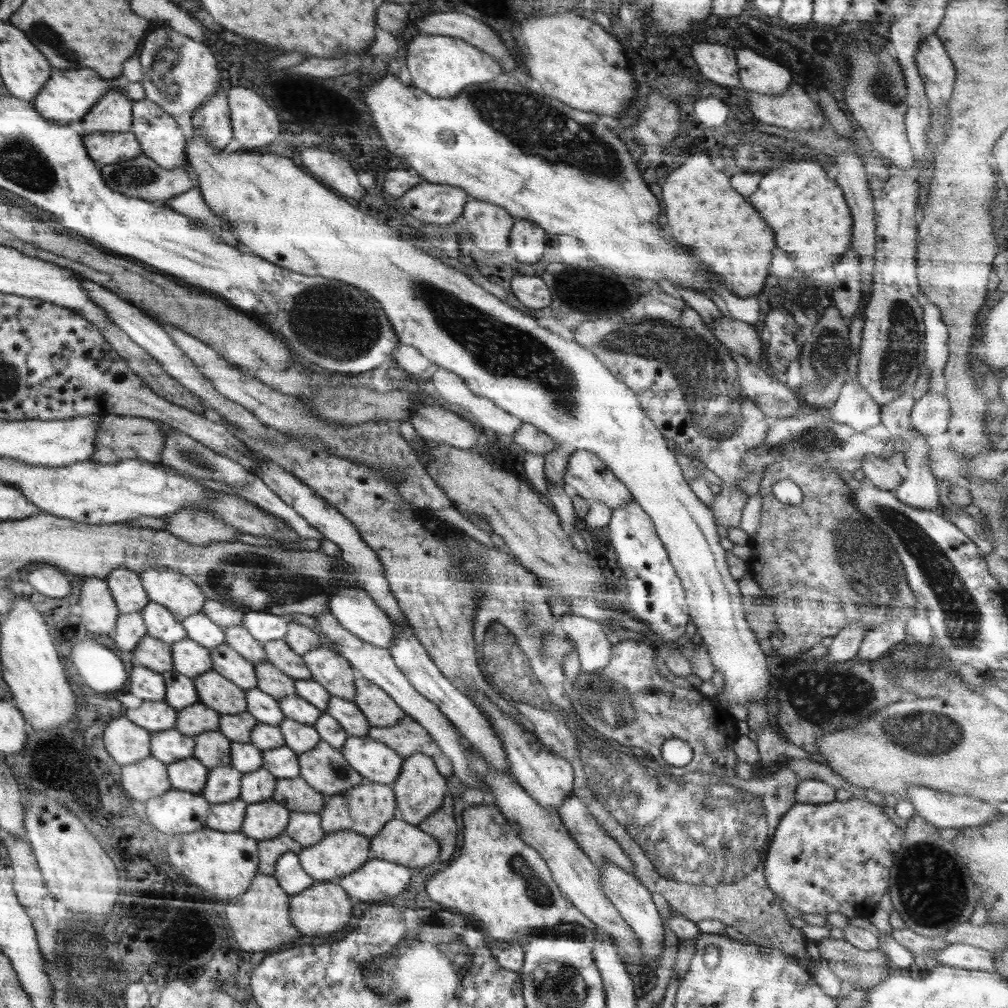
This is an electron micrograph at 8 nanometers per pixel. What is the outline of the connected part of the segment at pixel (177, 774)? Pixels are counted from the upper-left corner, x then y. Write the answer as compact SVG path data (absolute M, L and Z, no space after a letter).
M193 756L171 762L167 764L171 788L200 794L205 787L209 769Z

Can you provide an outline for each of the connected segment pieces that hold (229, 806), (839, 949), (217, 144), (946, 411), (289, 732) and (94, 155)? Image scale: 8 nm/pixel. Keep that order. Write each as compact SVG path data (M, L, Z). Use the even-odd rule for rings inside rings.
M240 798L230 802L212 804L208 827L222 832L240 831L244 825L248 806L249 803Z
M833 938L822 939L816 945L832 972L852 986L874 987L894 970L889 957L880 948L860 950L847 940Z
M218 88L218 94L208 101L196 114L192 114L192 125L194 133L208 139L210 146L218 152L233 140L232 116L230 115L229 104L226 104L226 92Z
M928 391L925 396L915 402L911 410L912 428L924 436L946 432L951 417L950 407L946 396Z
M285 718L279 724L279 727L282 731L285 745L297 755L309 752L322 740L321 735L318 734L313 725Z
M93 132L82 136L89 157L98 168L130 161L143 155L141 144L133 132Z

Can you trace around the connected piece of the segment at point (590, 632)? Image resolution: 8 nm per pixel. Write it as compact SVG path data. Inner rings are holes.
M566 612L558 618L556 625L568 635L570 641L574 641L582 672L596 673L608 664L612 645L598 620L590 622L582 616Z

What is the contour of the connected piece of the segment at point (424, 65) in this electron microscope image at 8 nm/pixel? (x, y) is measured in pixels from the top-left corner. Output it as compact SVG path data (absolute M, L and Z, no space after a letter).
M416 35L406 46L406 66L412 85L433 98L456 98L466 86L494 81L503 68L478 47L461 38L442 35Z

